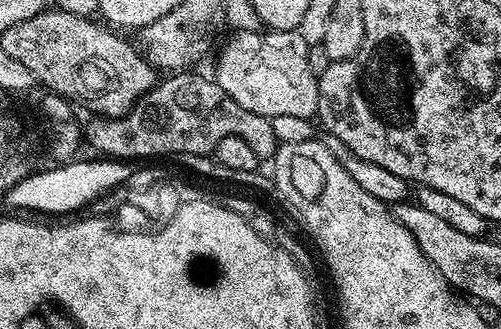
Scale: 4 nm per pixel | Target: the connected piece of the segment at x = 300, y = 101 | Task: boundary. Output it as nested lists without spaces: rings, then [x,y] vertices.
[[[270,29],[261,33],[237,33],[225,45],[217,61],[215,80],[239,107],[270,119],[317,117],[318,77],[311,71],[307,39],[297,29]]]

